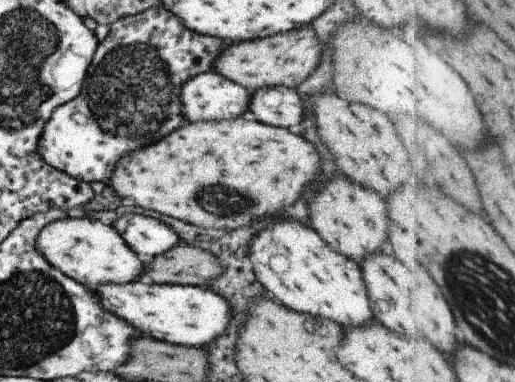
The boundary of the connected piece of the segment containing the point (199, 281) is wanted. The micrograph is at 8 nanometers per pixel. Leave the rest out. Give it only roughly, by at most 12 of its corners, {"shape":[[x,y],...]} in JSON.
{"shape":[[182,242],[144,260],[143,279],[206,287],[224,272],[210,250]]}

